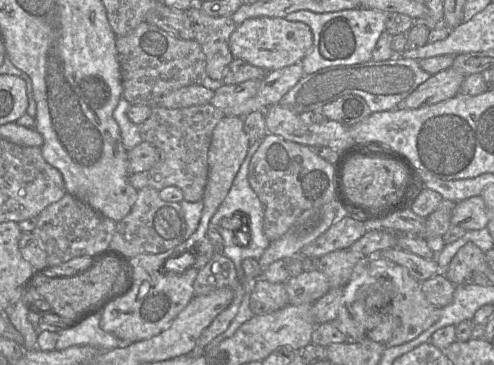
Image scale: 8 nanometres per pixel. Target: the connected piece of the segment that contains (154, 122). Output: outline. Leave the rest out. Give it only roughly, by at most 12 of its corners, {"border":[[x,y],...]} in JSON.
{"border":[[211,104],[152,107],[138,127],[160,158],[130,174],[136,190],[175,186],[202,200],[212,134]]}

